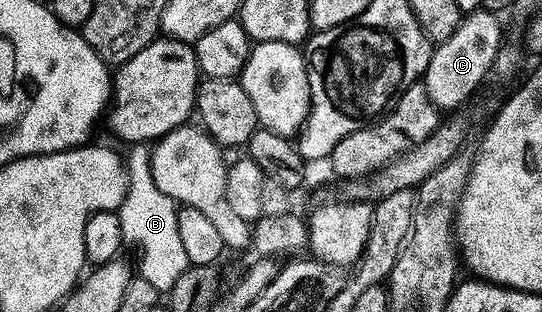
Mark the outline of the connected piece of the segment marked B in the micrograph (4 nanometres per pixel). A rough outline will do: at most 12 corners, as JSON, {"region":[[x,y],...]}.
{"region":[[153,148],[129,151],[121,240],[162,295],[191,263],[180,207],[157,187]]}

